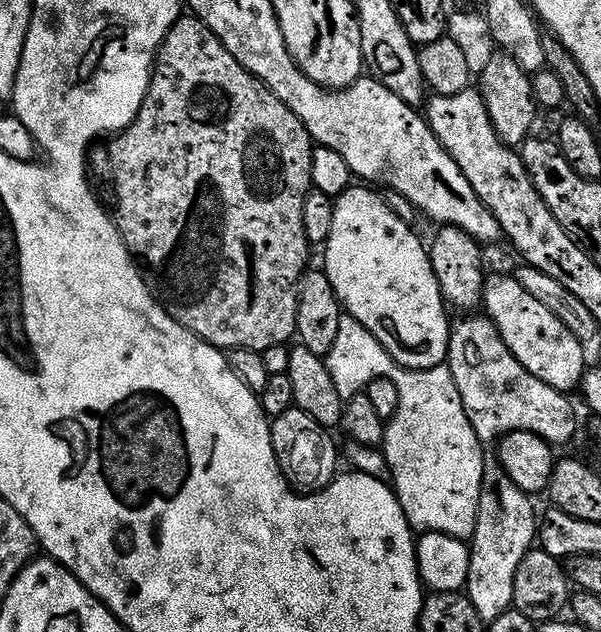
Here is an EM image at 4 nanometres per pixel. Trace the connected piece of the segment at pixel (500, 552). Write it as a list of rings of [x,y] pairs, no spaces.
[[[489,455],[485,458],[485,478],[481,484],[481,498],[479,499],[479,511],[477,512],[477,526],[471,538],[469,550],[469,583],[467,596],[471,604],[478,607],[484,605],[501,605],[497,607],[509,607],[513,603],[515,591],[515,571],[519,563],[523,563],[529,550],[534,548],[535,538],[539,533],[539,513],[533,510],[530,494],[524,493],[506,475],[501,467],[501,462],[496,456]]]

